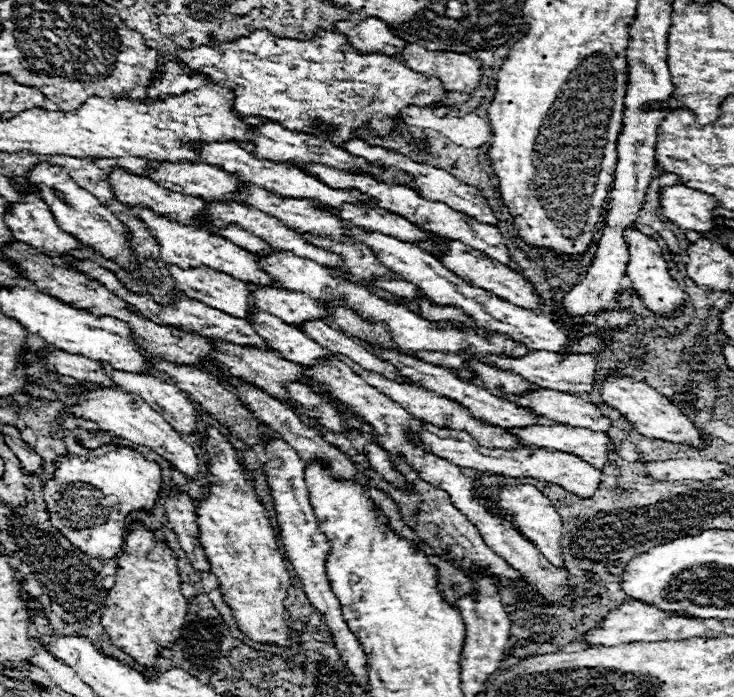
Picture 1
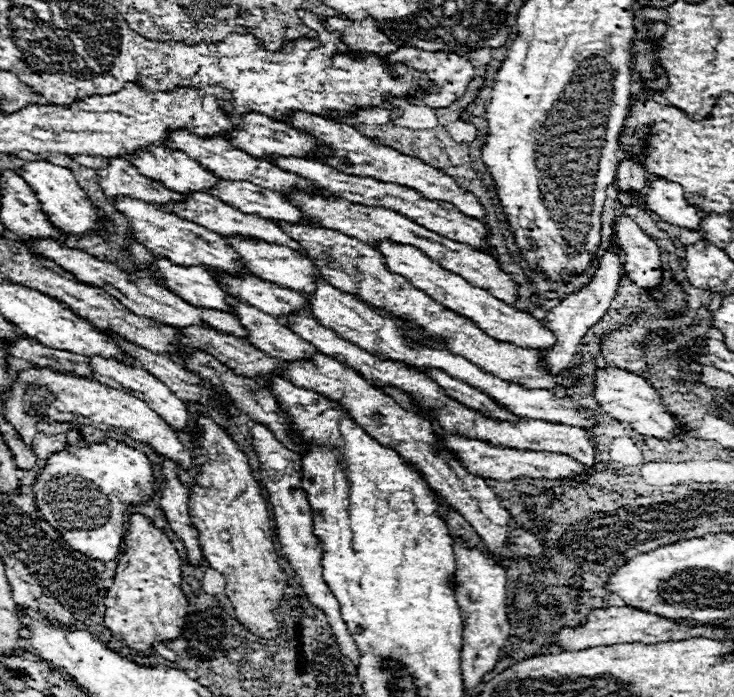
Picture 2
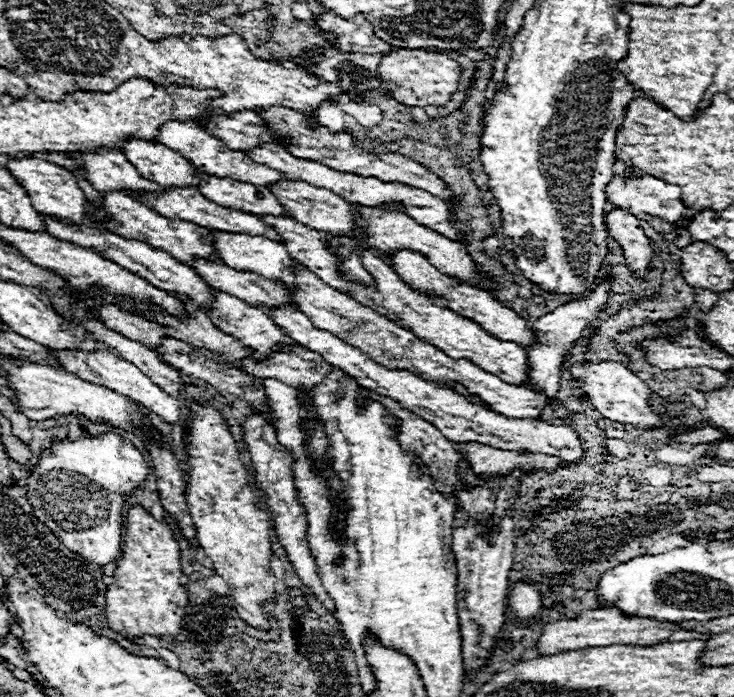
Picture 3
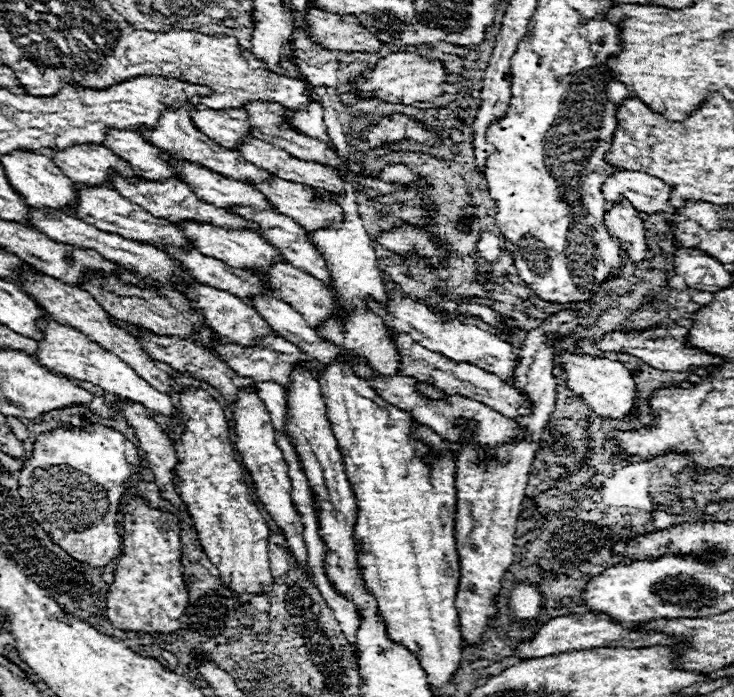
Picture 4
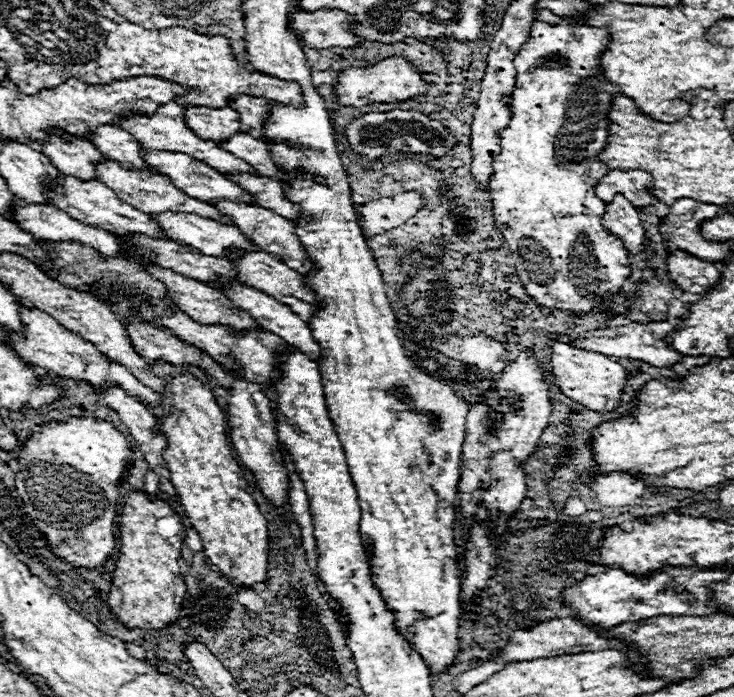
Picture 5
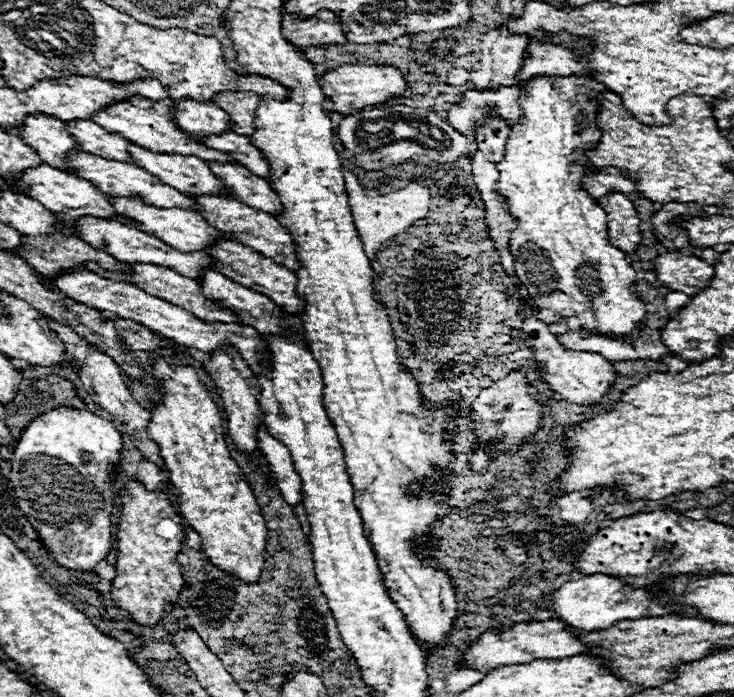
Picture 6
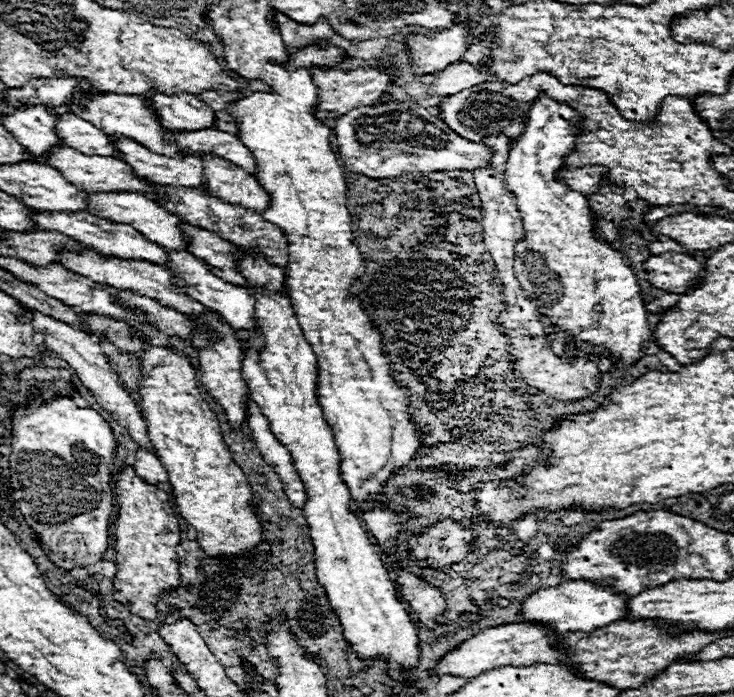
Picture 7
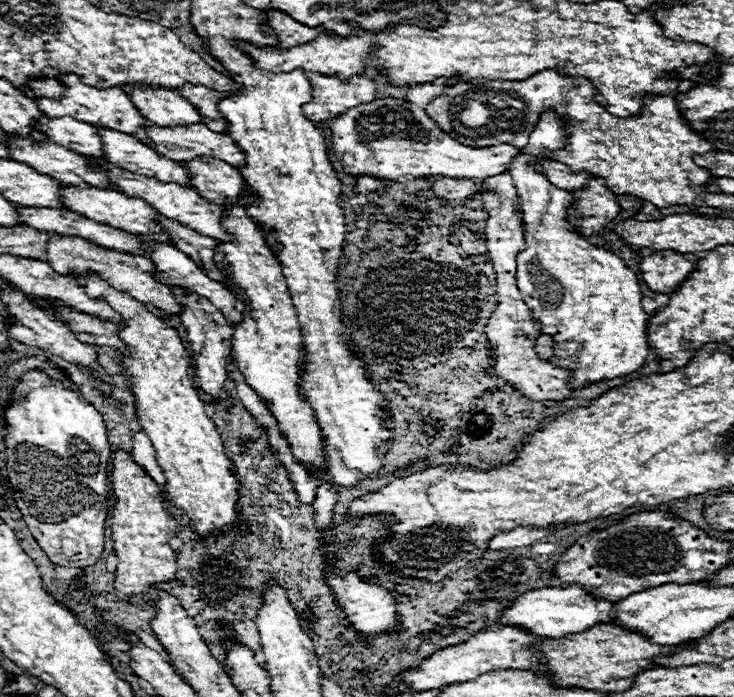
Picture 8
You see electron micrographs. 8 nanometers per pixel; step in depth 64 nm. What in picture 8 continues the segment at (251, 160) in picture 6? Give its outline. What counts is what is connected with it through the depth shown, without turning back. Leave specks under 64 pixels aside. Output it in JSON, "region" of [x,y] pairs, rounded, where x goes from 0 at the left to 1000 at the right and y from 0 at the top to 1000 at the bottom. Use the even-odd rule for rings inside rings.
{"region":[[[262,178],[262,181],[240,181],[240,184],[221,184],[221,181],[202,181],[202,195],[210,201],[210,212],[218,224],[232,230],[262,230],[262,224],[294,224],[297,230],[305,230],[316,238],[330,241],[335,235],[332,215],[308,192],[289,189],[278,178]]]}

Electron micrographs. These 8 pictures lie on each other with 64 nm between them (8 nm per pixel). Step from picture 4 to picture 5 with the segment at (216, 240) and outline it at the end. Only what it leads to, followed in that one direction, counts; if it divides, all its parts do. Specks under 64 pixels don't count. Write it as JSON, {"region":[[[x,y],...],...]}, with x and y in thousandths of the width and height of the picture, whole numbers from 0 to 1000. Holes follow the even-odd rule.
{"region":[[[223,304],[207,313],[215,316],[215,321],[237,347],[270,356],[281,367],[308,370],[305,362],[316,356],[327,356],[327,362],[349,362],[349,350],[343,350],[324,327],[272,313],[267,307]]]}

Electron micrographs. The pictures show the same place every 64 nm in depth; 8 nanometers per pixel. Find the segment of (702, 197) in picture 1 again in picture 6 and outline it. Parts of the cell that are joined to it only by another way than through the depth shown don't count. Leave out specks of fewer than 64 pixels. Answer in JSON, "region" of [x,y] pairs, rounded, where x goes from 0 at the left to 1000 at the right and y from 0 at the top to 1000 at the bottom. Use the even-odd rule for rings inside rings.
{"region":[[[834,238],[820,241],[815,250],[798,250],[796,267],[812,287],[828,281],[831,275],[850,275],[856,284],[858,281],[872,284],[866,261],[861,261],[853,247],[845,247],[842,241],[834,241]]]}

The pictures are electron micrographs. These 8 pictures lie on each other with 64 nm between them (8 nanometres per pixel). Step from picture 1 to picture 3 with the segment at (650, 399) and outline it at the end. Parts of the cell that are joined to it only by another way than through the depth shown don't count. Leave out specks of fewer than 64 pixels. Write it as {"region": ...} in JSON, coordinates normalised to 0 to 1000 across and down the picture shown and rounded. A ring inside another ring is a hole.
{"region":[[[817,519],[817,522],[787,522],[777,528],[779,539],[787,545],[787,554],[801,565],[807,582],[828,603],[847,605],[847,608],[861,608],[869,617],[888,617],[896,611],[905,611],[907,603],[902,594],[896,594],[886,582],[886,557],[880,548],[875,548],[864,534],[850,528],[842,519]]]}

